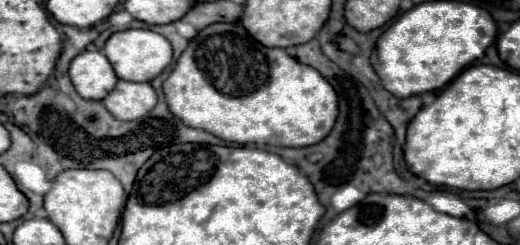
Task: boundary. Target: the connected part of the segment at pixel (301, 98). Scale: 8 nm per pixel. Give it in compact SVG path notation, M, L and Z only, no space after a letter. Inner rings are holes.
M211 24L203 28L183 50L175 68L163 82L169 110L187 126L207 130L235 144L267 144L301 148L321 142L337 118L337 94L333 86L311 66L291 58L283 48L265 48L247 30L235 24Z

